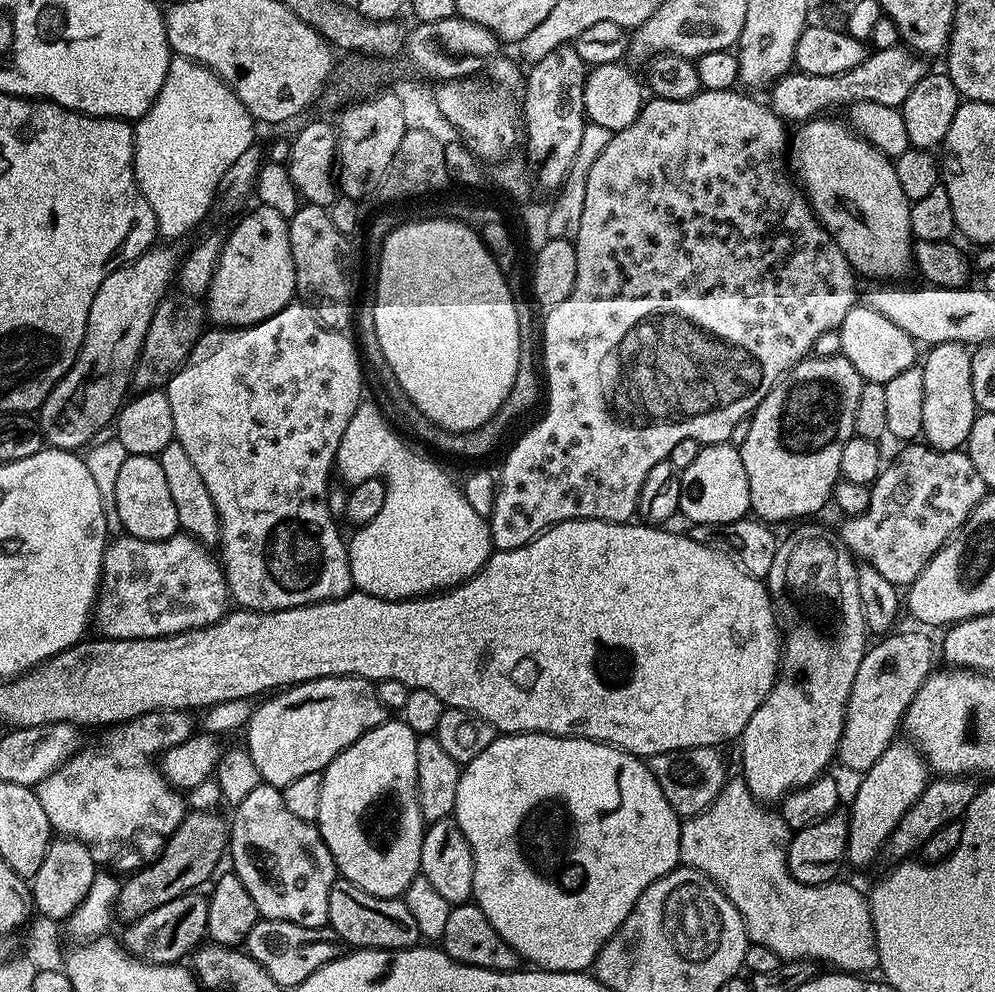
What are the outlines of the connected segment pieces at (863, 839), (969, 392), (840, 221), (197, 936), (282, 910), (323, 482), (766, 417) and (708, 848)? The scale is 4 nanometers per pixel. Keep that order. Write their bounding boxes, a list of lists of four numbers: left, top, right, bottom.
[[847,742,930,868],[922,342,978,452],[790,118,914,282],[122,891,208,964],[228,782,338,928],[166,302,364,612],[739,355,866,526],[680,779,880,974]]

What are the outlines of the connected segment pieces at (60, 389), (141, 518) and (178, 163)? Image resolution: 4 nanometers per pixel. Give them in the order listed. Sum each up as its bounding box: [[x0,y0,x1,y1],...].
[[38,247,178,450],[114,456,181,540],[132,55,254,242]]

